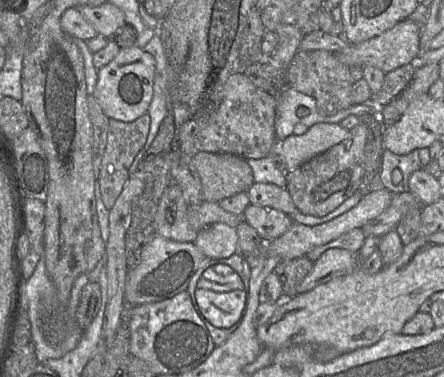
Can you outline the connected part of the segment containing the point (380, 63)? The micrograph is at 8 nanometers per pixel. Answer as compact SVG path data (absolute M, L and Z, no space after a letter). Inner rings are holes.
M403 20L377 37L348 45L336 55L349 68L372 65L386 74L418 59L420 33L418 24Z

